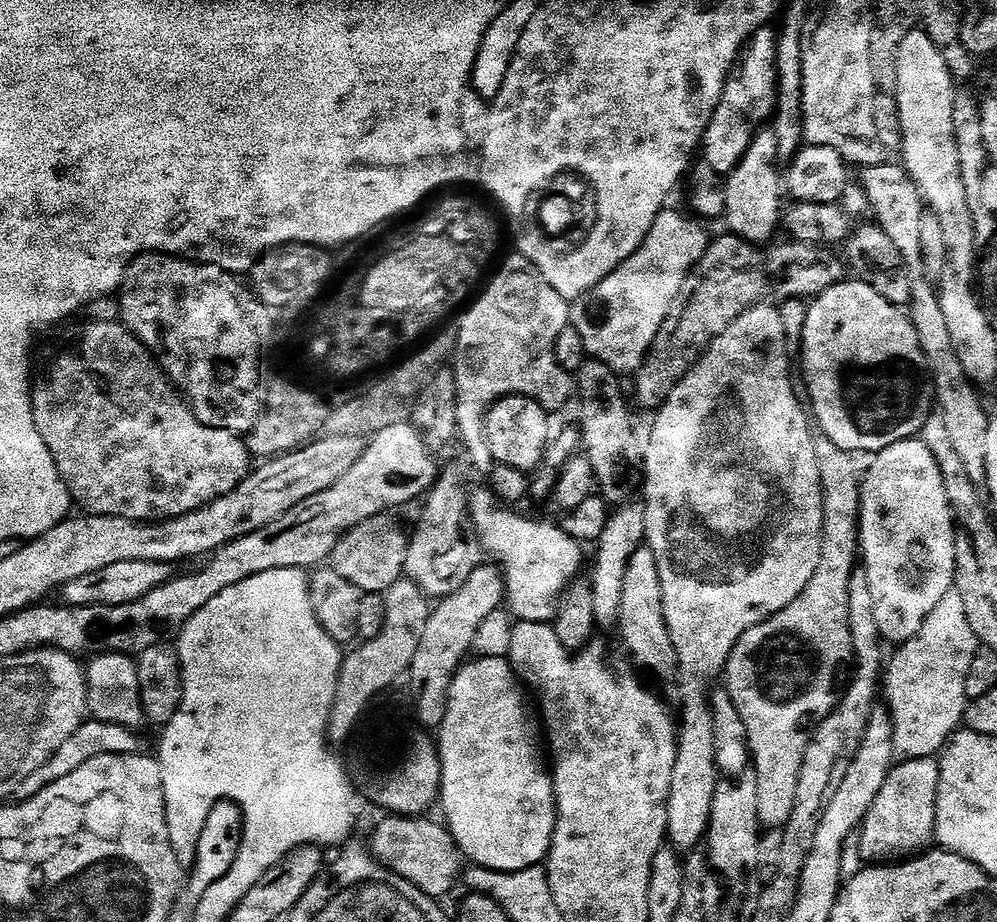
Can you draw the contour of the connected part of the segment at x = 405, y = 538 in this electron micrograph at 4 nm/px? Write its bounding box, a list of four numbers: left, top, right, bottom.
[330,514,409,594]

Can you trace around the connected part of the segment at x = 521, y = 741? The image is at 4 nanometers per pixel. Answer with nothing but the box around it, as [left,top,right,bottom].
[442,656,556,872]

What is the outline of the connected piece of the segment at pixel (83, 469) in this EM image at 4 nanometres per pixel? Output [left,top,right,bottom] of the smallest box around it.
[32,320,254,524]

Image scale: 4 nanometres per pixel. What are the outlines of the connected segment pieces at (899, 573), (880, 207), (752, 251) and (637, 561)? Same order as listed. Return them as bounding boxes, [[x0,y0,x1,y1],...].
[[858,438,958,646],[859,162,926,262],[635,234,845,410],[620,546,678,680]]

